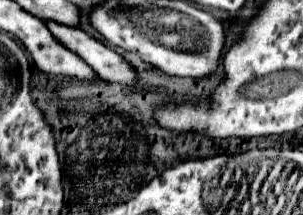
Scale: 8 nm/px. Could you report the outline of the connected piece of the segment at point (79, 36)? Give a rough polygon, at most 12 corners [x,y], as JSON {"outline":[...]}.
{"outline":[[45,22],[103,80],[135,86],[133,68],[87,32]]}

